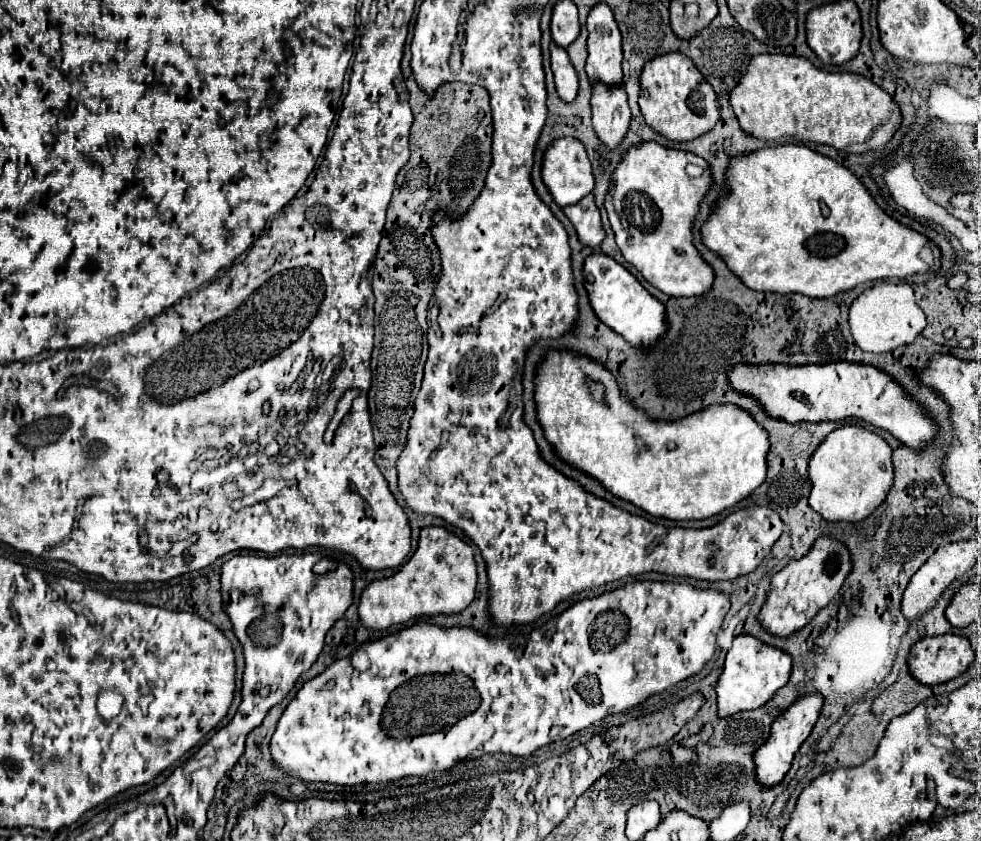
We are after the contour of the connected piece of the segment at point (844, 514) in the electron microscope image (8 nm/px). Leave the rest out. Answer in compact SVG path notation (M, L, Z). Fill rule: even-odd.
M841 426L831 432L809 460L813 482L809 506L829 522L859 522L873 514L893 486L893 450L877 434L861 426Z

